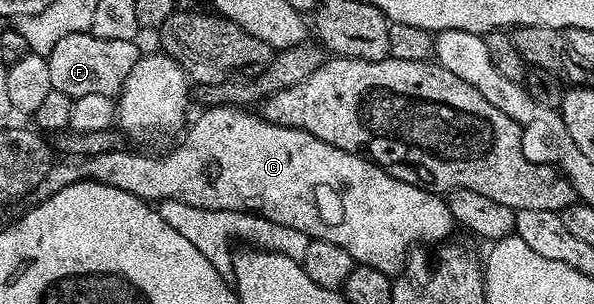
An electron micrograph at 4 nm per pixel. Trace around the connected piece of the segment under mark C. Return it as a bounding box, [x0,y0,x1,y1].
[36,105,455,275]

